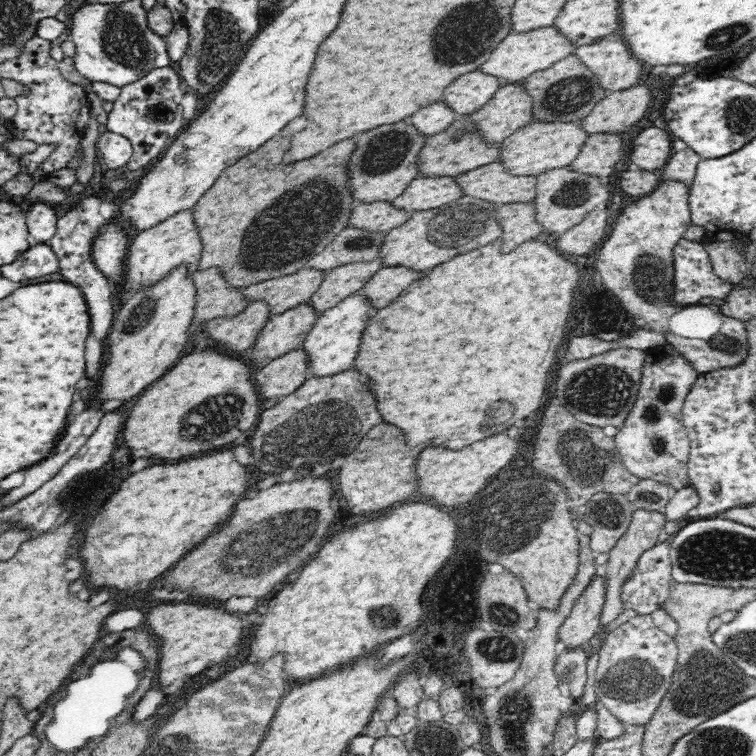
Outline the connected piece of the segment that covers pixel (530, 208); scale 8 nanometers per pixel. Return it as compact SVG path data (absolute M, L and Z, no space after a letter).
M535 201L500 204L500 213L500 221L504 225L504 251L518 248L546 232L546 225L538 219L539 209Z

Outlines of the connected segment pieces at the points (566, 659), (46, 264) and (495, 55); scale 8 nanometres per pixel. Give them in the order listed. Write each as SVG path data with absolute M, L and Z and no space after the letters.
M586 649L573 650L572 653L564 650L562 654L558 655L556 676L558 676L564 690L577 701L583 696L585 690L584 685L586 684L588 664Z
M32 244L28 252L24 252L16 264L8 264L2 268L2 274L10 282L26 282L34 278L57 277L59 262L54 251L47 244Z
M548 25L524 32L510 33L492 52L492 56L481 67L484 71L496 73L504 82L524 81L533 72L550 68L556 62L576 55L579 46L576 41L570 39L560 27Z

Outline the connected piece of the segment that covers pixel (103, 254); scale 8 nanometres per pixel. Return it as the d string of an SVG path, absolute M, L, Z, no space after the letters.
M112 216L104 219L91 236L89 259L96 270L108 281L116 298L126 294L124 290L128 274L128 254L135 238L135 233L124 217Z

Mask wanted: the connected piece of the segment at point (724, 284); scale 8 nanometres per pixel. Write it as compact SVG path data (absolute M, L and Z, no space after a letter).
M683 237L674 248L678 303L694 304L713 297L726 299L735 290L730 282L721 280L714 272L705 239Z

